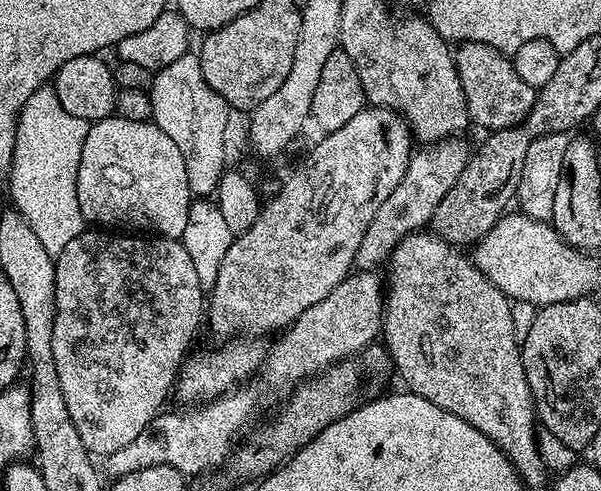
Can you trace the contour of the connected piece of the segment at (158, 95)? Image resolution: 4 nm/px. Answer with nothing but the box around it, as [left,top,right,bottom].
[149,51,231,196]

